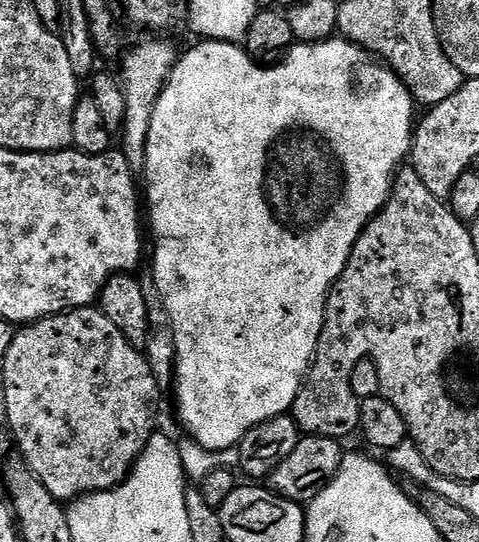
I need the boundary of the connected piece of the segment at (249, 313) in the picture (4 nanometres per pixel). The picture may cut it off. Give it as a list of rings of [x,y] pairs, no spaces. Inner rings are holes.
[[[333,36],[333,37],[331,37],[331,38],[329,38],[329,39],[328,39],[328,41],[327,41],[327,42],[302,42],[302,43],[299,43],[299,44],[296,44],[296,45],[293,45],[293,46],[292,46],[292,47],[291,47],[291,49],[289,49],[289,50],[288,50],[288,51],[287,51],[287,53],[285,53],[285,54],[284,54],[284,55],[283,55],[283,58],[282,58],[282,60],[280,60],[280,61],[284,61],[284,62],[280,62],[280,61],[277,61],[277,62],[276,62],[276,63],[275,63],[275,64],[261,64],[261,63],[260,63],[260,62],[259,62],[259,61],[256,61],[256,60],[254,60],[254,59],[253,59],[253,57],[252,57],[252,55],[251,55],[251,54],[249,54],[249,53],[248,53],[248,51],[247,51],[247,49],[245,49],[245,47],[244,47],[244,46],[243,46],[243,45],[240,45],[240,44],[237,44],[237,43],[235,43],[235,42],[214,42],[214,41],[211,41],[211,40],[200,40],[200,41],[197,41],[197,43],[198,43],[198,44],[197,44],[197,46],[192,46],[192,47],[190,47],[190,48],[189,48],[189,50],[188,50],[188,51],[186,51],[186,52],[185,52],[185,54],[184,54],[184,51],[183,51],[183,53],[181,53],[181,54],[180,54],[180,55],[179,55],[179,57],[177,57],[177,59],[176,59],[176,62],[175,62],[175,63],[174,63],[174,64],[173,64],[173,66],[172,66],[172,71],[170,71],[170,72],[169,72],[169,74],[168,74],[168,78],[167,78],[167,80],[166,80],[166,81],[165,81],[165,82],[164,82],[164,87],[163,87],[163,88],[162,88],[162,92],[161,92],[161,93],[160,93],[160,95],[159,95],[159,96],[158,96],[158,100],[157,100],[157,101],[156,101],[156,103],[155,103],[155,104],[154,104],[154,112],[153,112],[153,113],[152,113],[152,115],[151,115],[151,116],[150,116],[150,132],[149,132],[149,133],[148,133],[148,139],[147,139],[147,140],[146,140],[146,152],[145,152],[145,153],[144,153],[144,165],[143,165],[143,167],[142,167],[142,173],[144,173],[144,178],[143,178],[143,174],[142,174],[142,182],[143,182],[143,185],[144,185],[144,182],[145,182],[145,184],[146,184],[146,185],[148,185],[148,202],[149,202],[149,206],[148,206],[148,202],[147,202],[147,206],[146,206],[146,218],[147,218],[147,221],[148,221],[148,218],[149,218],[149,220],[150,220],[150,221],[152,221],[152,234],[153,234],[153,236],[154,236],[154,237],[156,237],[156,247],[154,247],[154,248],[153,248],[153,250],[152,250],[152,247],[151,247],[151,250],[150,250],[150,258],[151,258],[151,254],[152,254],[152,274],[150,274],[150,278],[151,278],[151,281],[153,281],[153,282],[155,282],[155,283],[156,283],[156,290],[157,290],[157,292],[159,292],[159,293],[160,293],[160,296],[161,296],[161,298],[163,298],[163,299],[164,299],[164,306],[165,306],[165,307],[166,307],[166,308],[167,308],[167,310],[168,310],[168,315],[169,315],[169,316],[170,316],[170,320],[171,320],[171,321],[172,321],[172,331],[173,331],[173,332],[174,332],[174,344],[175,344],[175,345],[176,345],[176,377],[175,377],[175,379],[174,379],[174,395],[175,395],[175,394],[176,394],[176,410],[177,410],[177,412],[178,412],[178,413],[180,413],[180,422],[181,422],[181,424],[182,424],[182,425],[184,425],[184,426],[185,426],[185,428],[186,428],[186,429],[188,429],[188,430],[185,430],[185,431],[186,431],[186,434],[187,434],[187,437],[189,437],[189,438],[193,438],[193,440],[195,440],[195,442],[197,442],[197,443],[198,443],[198,444],[202,444],[202,445],[203,445],[203,446],[205,446],[205,447],[206,447],[206,448],[210,448],[210,449],[211,449],[211,450],[225,450],[225,449],[226,449],[226,448],[230,448],[230,447],[231,447],[231,446],[235,446],[235,447],[239,447],[239,445],[240,445],[240,441],[242,441],[242,439],[244,439],[244,437],[245,437],[245,436],[246,436],[246,432],[250,432],[250,428],[254,428],[254,427],[255,427],[255,426],[257,426],[257,425],[258,425],[258,424],[262,424],[262,423],[263,423],[263,422],[265,422],[265,421],[266,421],[266,420],[270,420],[270,419],[271,419],[271,418],[277,418],[277,416],[278,416],[278,415],[280,415],[280,414],[287,414],[287,413],[289,413],[289,411],[291,411],[291,409],[292,409],[292,406],[293,406],[293,405],[294,405],[294,404],[295,404],[295,398],[296,398],[296,397],[297,397],[297,396],[298,396],[298,394],[299,394],[299,390],[300,390],[300,387],[301,387],[301,386],[302,386],[302,385],[303,385],[303,383],[304,383],[304,381],[305,381],[305,378],[306,378],[306,377],[307,377],[307,375],[308,375],[308,371],[309,371],[309,370],[310,370],[310,369],[311,369],[311,367],[312,367],[312,364],[313,364],[313,359],[314,359],[314,357],[316,357],[316,349],[317,349],[317,348],[318,348],[318,344],[319,344],[319,337],[320,337],[320,336],[322,336],[322,330],[323,330],[323,324],[324,324],[324,307],[325,307],[325,306],[327,306],[327,305],[328,305],[328,293],[330,293],[330,291],[332,291],[332,285],[334,285],[334,283],[335,283],[335,282],[337,282],[337,281],[338,281],[338,279],[340,279],[340,277],[341,277],[341,276],[342,276],[342,272],[343,272],[343,271],[344,271],[344,269],[345,269],[345,268],[346,268],[346,264],[347,264],[347,263],[348,263],[348,261],[349,261],[349,260],[350,260],[350,252],[351,252],[351,251],[352,251],[352,249],[353,249],[353,248],[354,248],[354,244],[355,244],[355,243],[356,243],[356,241],[357,241],[357,240],[358,240],[358,236],[359,236],[359,235],[360,235],[360,234],[361,234],[361,232],[363,232],[363,231],[364,231],[364,229],[365,229],[365,228],[366,228],[366,227],[368,227],[368,222],[369,222],[369,220],[370,220],[370,219],[371,219],[371,218],[372,218],[372,217],[373,217],[373,216],[375,216],[375,214],[376,214],[376,213],[377,213],[377,212],[379,212],[379,211],[380,211],[380,209],[381,209],[381,208],[383,208],[383,207],[384,207],[384,205],[385,205],[385,204],[386,204],[386,200],[387,200],[387,199],[388,199],[388,197],[389,197],[389,196],[390,196],[390,192],[391,192],[391,191],[392,191],[392,181],[394,181],[394,179],[396,179],[396,172],[397,172],[397,170],[399,170],[399,169],[401,169],[401,167],[403,167],[403,166],[404,166],[404,165],[405,165],[405,162],[406,162],[406,159],[407,159],[407,158],[408,158],[408,157],[409,157],[409,154],[410,154],[410,151],[411,151],[411,148],[412,148],[412,139],[413,139],[413,137],[414,137],[414,118],[413,118],[413,122],[412,122],[412,106],[413,106],[413,107],[414,107],[414,99],[413,99],[413,96],[412,96],[412,94],[411,94],[411,92],[410,92],[410,91],[408,91],[408,89],[407,89],[407,88],[405,88],[405,86],[404,86],[404,81],[403,81],[403,80],[402,80],[402,79],[400,79],[400,78],[399,78],[399,77],[398,77],[398,76],[397,76],[397,74],[396,74],[396,73],[395,73],[395,72],[394,72],[394,71],[392,71],[392,69],[390,69],[390,67],[388,67],[388,66],[386,66],[386,65],[384,65],[384,63],[383,63],[383,62],[381,62],[381,61],[379,61],[379,60],[377,60],[377,59],[376,59],[376,58],[375,58],[375,57],[374,57],[374,55],[373,55],[373,54],[371,54],[371,53],[370,53],[370,51],[368,51],[368,50],[364,50],[364,49],[363,49],[363,48],[362,48],[362,47],[360,47],[360,46],[359,46],[359,45],[358,45],[358,44],[354,44],[354,43],[353,43],[353,42],[349,42],[349,41],[348,41],[348,39],[347,39],[347,38],[341,38],[341,37],[339,37],[339,36]]]

